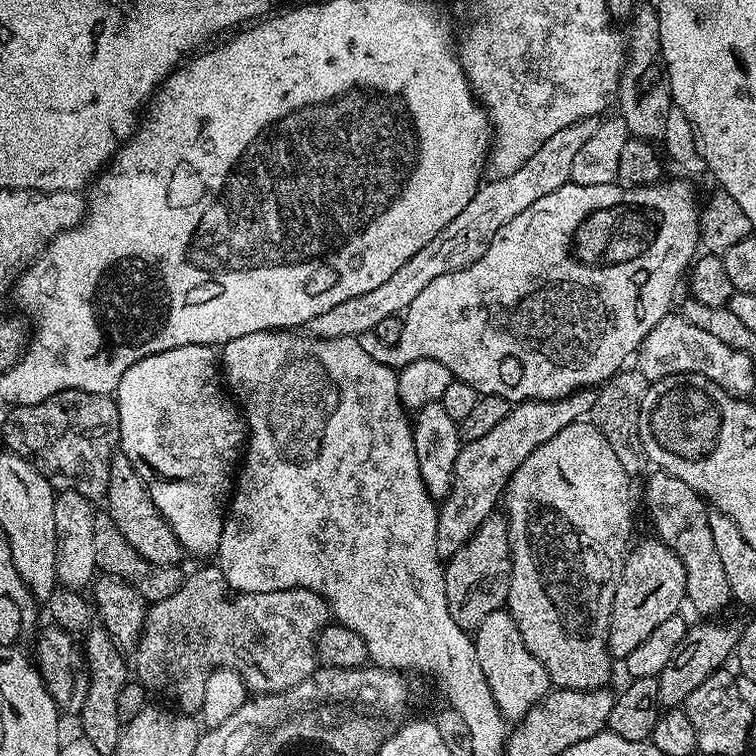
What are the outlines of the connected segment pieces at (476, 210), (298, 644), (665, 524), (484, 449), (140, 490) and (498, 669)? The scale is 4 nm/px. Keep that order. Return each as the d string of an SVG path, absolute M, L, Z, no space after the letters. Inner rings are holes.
M594 116L570 122L570 126L562 126L558 134L542 142L542 146L538 146L534 153L534 158L526 158L526 162L522 162L522 166L518 166L514 174L481 183L474 198L466 202L464 209L455 216L454 222L450 222L450 226L446 226L446 230L442 230L438 238L426 242L426 246L422 246L422 250L418 250L418 254L414 254L410 262L402 262L402 266L398 266L398 270L394 270L394 274L390 274L390 278L386 278L382 286L375 290L366 290L366 294L358 294L358 298L346 298L346 302L338 302L334 310L326 310L326 314L314 318L310 325L311 335L321 338L357 338L363 332L373 331L378 322L382 322L382 318L400 316L407 312L410 302L414 302L414 298L418 298L418 294L422 294L422 290L426 290L426 286L430 286L434 278L473 264L490 246L494 234L498 234L498 230L502 230L502 226L510 222L510 218L518 218L518 214L534 206L538 198L546 198L546 194L554 194L554 190L569 183L570 166L574 166L578 150L590 139L594 130L598 130L599 125L600 120Z
M219 567L200 568L197 572L188 572L184 577L184 585L178 590L178 594L170 594L170 598L162 598L162 602L151 605L144 613L144 629L140 631L140 639L137 640L134 649L136 655L136 666L134 662L134 676L139 683L143 684L145 689L153 693L161 692L168 700L173 700L175 707L181 713L196 714L199 713L202 706L202 698L206 690L206 682L210 674L218 668L229 668L234 670L242 678L242 682L247 686L249 693L267 694L270 692L289 692L298 682L302 682L308 676L312 675L318 667L318 653L316 642L321 628L325 628L330 622L330 613L328 604L318 595L317 592L311 592L305 588L291 588L290 590L274 590L273 592L237 592L236 589L229 586L226 578L221 574Z
M659 470L653 471L653 476L649 478L644 484L644 504L648 507L648 516L652 519L652 524L656 527L655 535L658 537L660 543L665 544L669 550L675 552L677 556L680 557L682 566L686 570L686 586L684 587L684 594L687 603L690 605L692 603L692 608L696 612L701 612L701 617L704 618L716 618L720 611L727 606L728 603L733 603L734 597L732 591L730 590L730 582L726 580L726 570L722 567L722 561L718 558L718 550L714 547L714 534L710 534L710 518L708 517L710 508L706 503L705 497L700 496L693 488L686 486L686 482L682 482L682 478L674 478L668 472L661 472Z
M595 387L581 388L580 391L565 396L563 400L525 400L517 403L515 406L509 407L506 418L502 418L502 422L498 422L498 426L494 426L494 430L482 434L482 438L467 441L461 447L460 453L454 462L452 482L446 488L448 497L445 498L444 504L442 500L438 508L436 553L439 556L442 558L450 557L458 550L462 550L462 546L466 546L466 542L476 533L478 526L482 526L482 522L486 522L486 518L490 518L497 511L504 490L508 487L508 479L512 477L514 470L522 462L526 462L526 458L530 458L530 454L542 442L548 442L554 434L558 434L558 430L564 430L566 426L570 426L574 422L591 417L596 393L597 389Z
M123 454L113 456L110 462L110 482L108 483L108 495L106 497L106 511L114 520L114 526L146 562L154 562L154 566L177 567L181 562L182 549L176 535L166 522L166 518L154 506L154 502L148 497L148 487L138 478L138 470L130 466L130 458Z
M506 610L490 614L486 622L474 629L478 666L482 666L482 674L486 674L486 682L492 691L492 697L505 721L519 722L533 706L540 703L550 691L550 681L542 662L526 650L526 642L522 642L522 634L518 630L516 620Z

